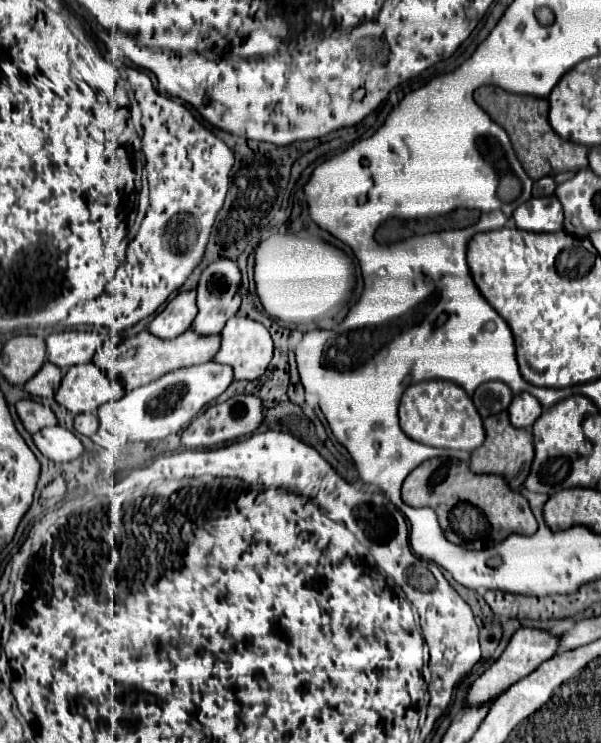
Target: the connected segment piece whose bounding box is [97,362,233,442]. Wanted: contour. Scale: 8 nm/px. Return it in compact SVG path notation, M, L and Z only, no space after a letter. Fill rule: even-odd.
M217 362L173 370L147 386L135 388L125 396L103 404L97 412L99 428L105 428L107 432L117 436L125 436L131 442L163 440L169 434L185 428L211 400L221 396L231 382L233 370Z

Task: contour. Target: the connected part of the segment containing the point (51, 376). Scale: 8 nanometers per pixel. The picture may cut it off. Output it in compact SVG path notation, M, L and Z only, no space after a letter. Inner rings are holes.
M43 364L43 368L23 384L23 390L35 398L53 398L57 384L61 384L61 376L63 372L59 368L53 368L53 364Z

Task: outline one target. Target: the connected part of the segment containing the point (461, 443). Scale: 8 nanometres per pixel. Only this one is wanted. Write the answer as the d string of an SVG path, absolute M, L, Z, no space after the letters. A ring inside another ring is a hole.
M427 380L411 384L401 396L399 422L401 430L409 438L433 448L453 448L471 452L479 448L485 440L483 422L473 406L473 400L465 394L463 388L447 380Z

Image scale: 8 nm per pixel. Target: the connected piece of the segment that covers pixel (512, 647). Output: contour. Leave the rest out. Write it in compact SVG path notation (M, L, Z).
M519 628L509 646L505 648L505 652L501 654L501 658L497 662L493 662L467 690L467 698L465 704L471 708L483 706L485 702L491 702L493 698L499 698L509 686L513 686L515 682L519 682L521 678L525 678L529 672L533 672L541 662L549 660L551 656L557 654L559 648L559 636L551 634L549 630L541 630L541 628Z

